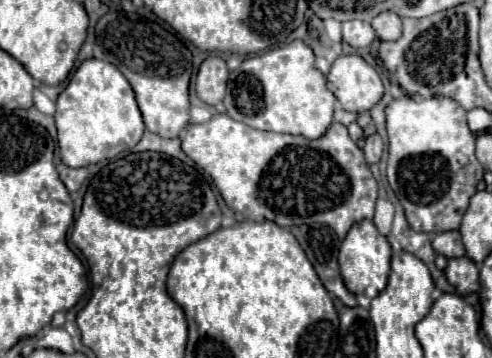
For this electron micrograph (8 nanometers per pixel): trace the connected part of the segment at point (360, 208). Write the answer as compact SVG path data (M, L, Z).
M214 115L208 123L190 125L182 133L182 151L212 177L226 205L246 219L268 219L280 227L326 223L340 239L344 239L354 223L374 217L378 183L374 175L370 177L370 165L366 163L362 149L358 149L346 127L340 123L332 123L320 139L310 141L306 137L258 131L228 115Z

